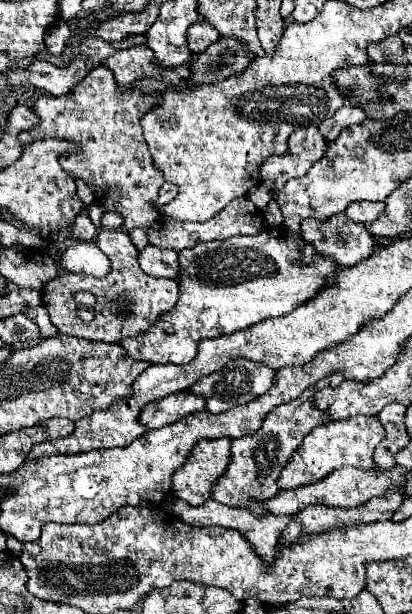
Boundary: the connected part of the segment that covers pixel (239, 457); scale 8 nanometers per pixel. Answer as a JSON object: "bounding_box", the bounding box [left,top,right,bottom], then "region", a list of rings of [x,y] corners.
{"bounding_box":[213,372,343,518],"region":[[[335,372],[331,374],[327,380],[319,380],[317,384],[313,384],[311,388],[307,388],[301,396],[293,398],[287,404],[281,404],[277,408],[273,408],[265,420],[263,426],[259,428],[259,432],[253,432],[245,438],[235,438],[231,440],[231,450],[233,450],[233,460],[227,468],[227,472],[217,480],[215,488],[213,488],[213,500],[225,504],[225,506],[233,506],[233,508],[247,508],[249,512],[253,512],[257,518],[267,514],[267,508],[261,506],[265,500],[273,498],[279,488],[277,488],[277,476],[281,474],[281,470],[285,468],[285,464],[289,462],[291,454],[301,446],[303,438],[317,426],[327,424],[327,416],[323,412],[319,412],[317,408],[313,408],[311,400],[313,394],[325,386],[339,386],[343,382],[343,374]]]}

